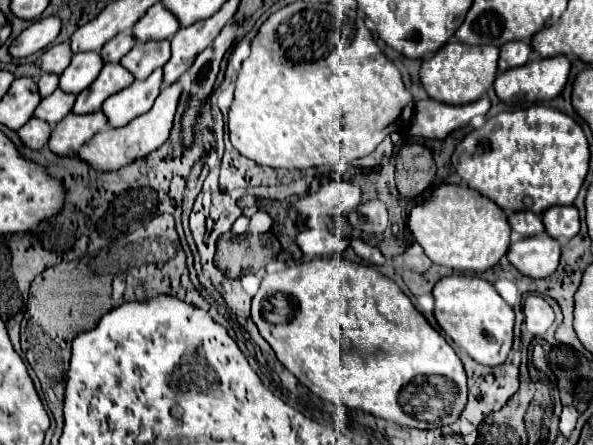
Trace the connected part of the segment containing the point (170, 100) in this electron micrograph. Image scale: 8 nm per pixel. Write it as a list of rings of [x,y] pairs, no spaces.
[[[177,80],[171,86],[165,86],[149,112],[137,116],[135,120],[131,120],[129,124],[125,124],[121,128],[111,128],[111,126],[103,128],[99,134],[93,136],[91,142],[87,142],[81,148],[79,158],[87,160],[97,170],[119,170],[119,168],[131,164],[133,160],[147,156],[149,152],[153,152],[155,148],[159,148],[161,144],[167,142],[167,138],[171,134],[171,128],[173,128],[173,118],[175,118],[175,112],[177,112],[177,106],[179,106],[177,102],[179,102],[181,94],[183,94],[181,80]]]

